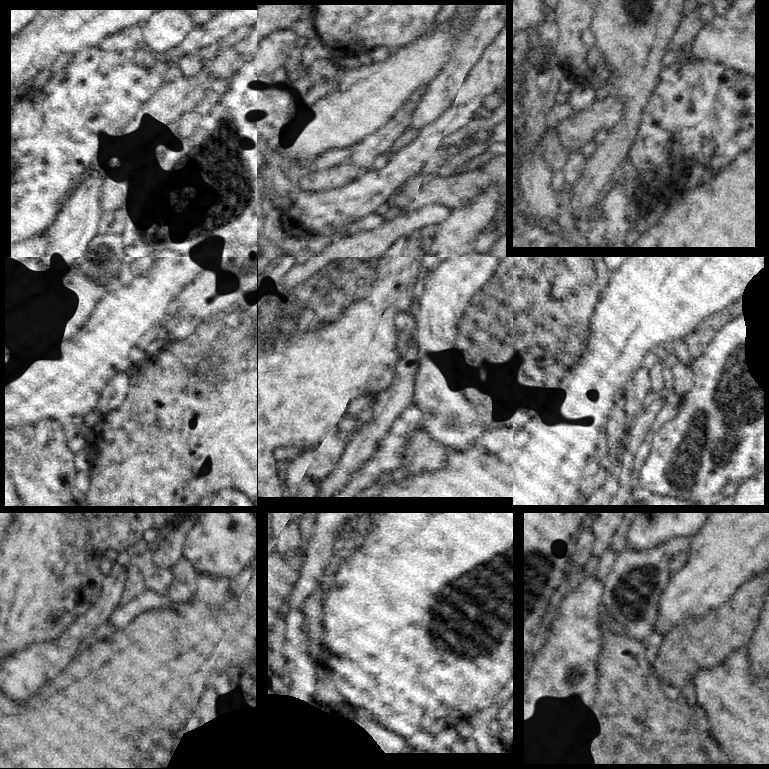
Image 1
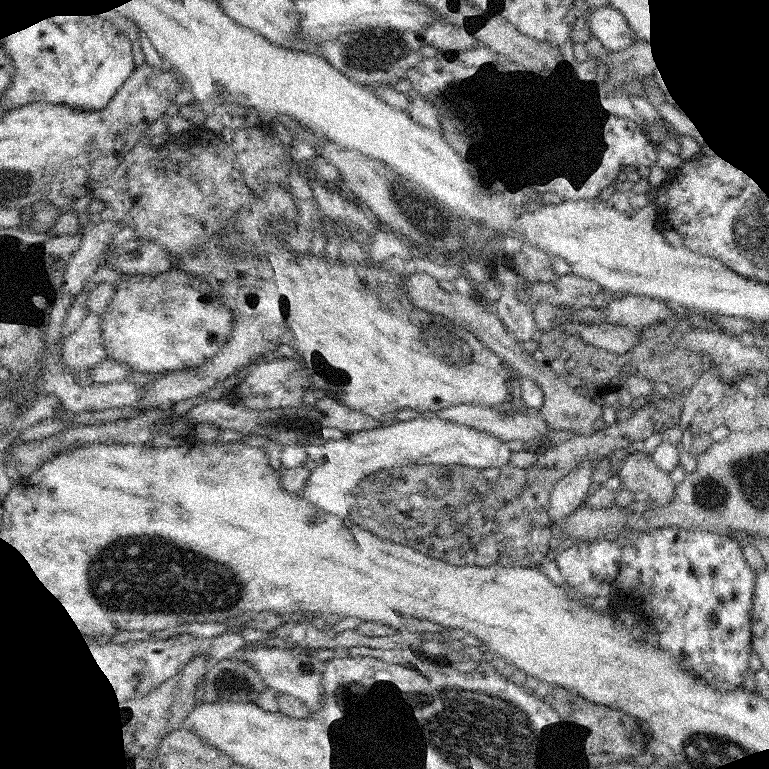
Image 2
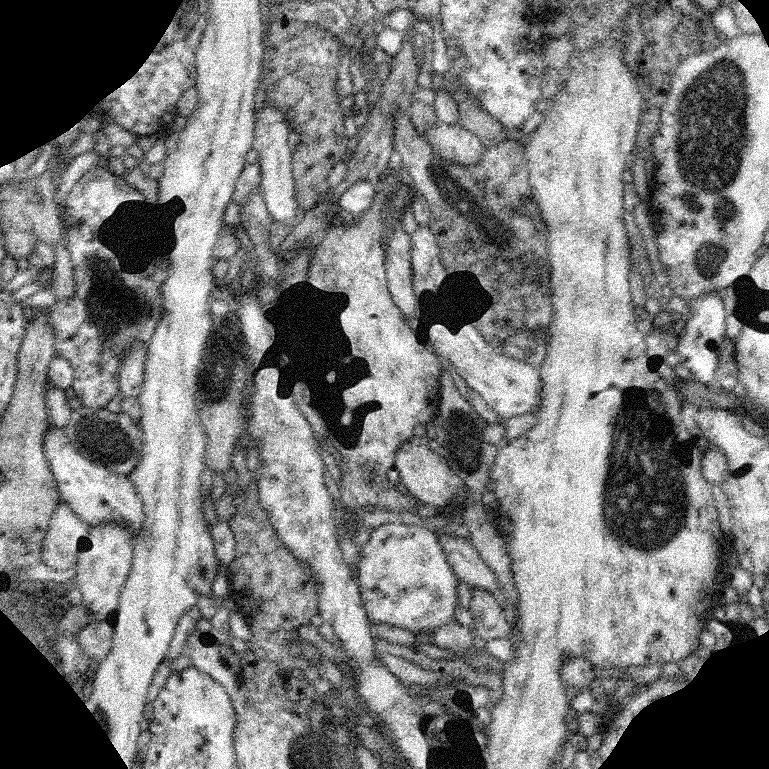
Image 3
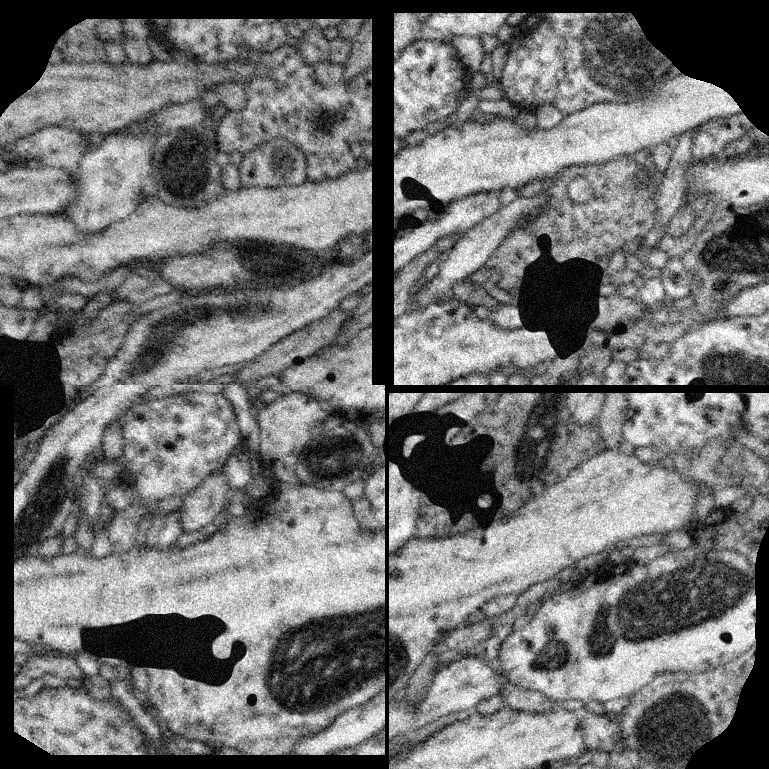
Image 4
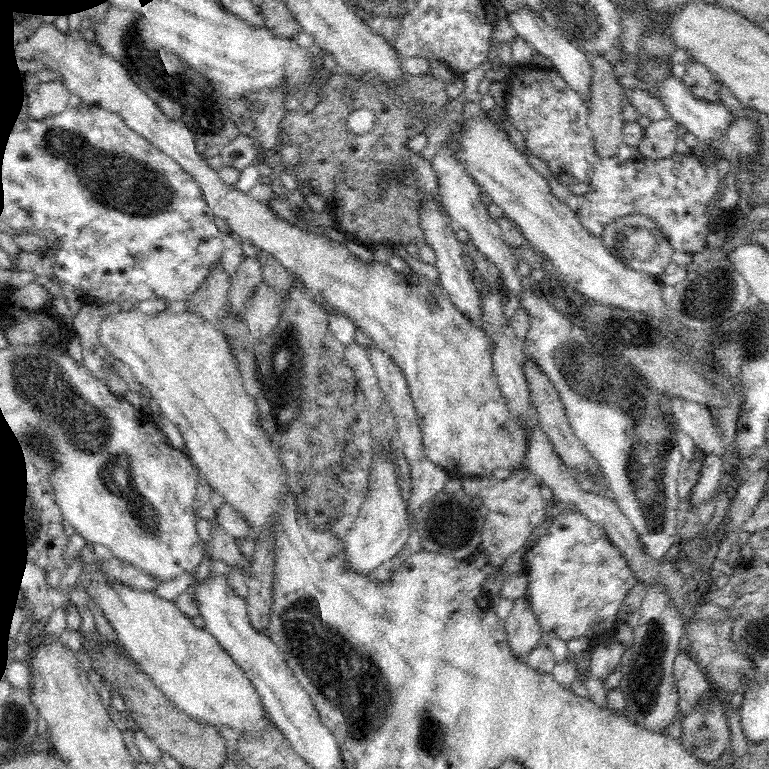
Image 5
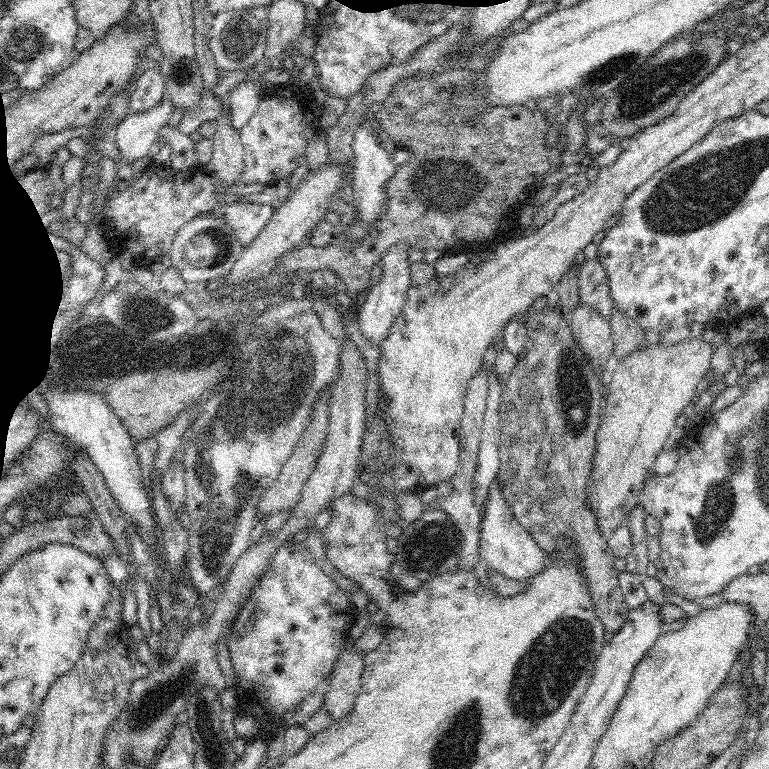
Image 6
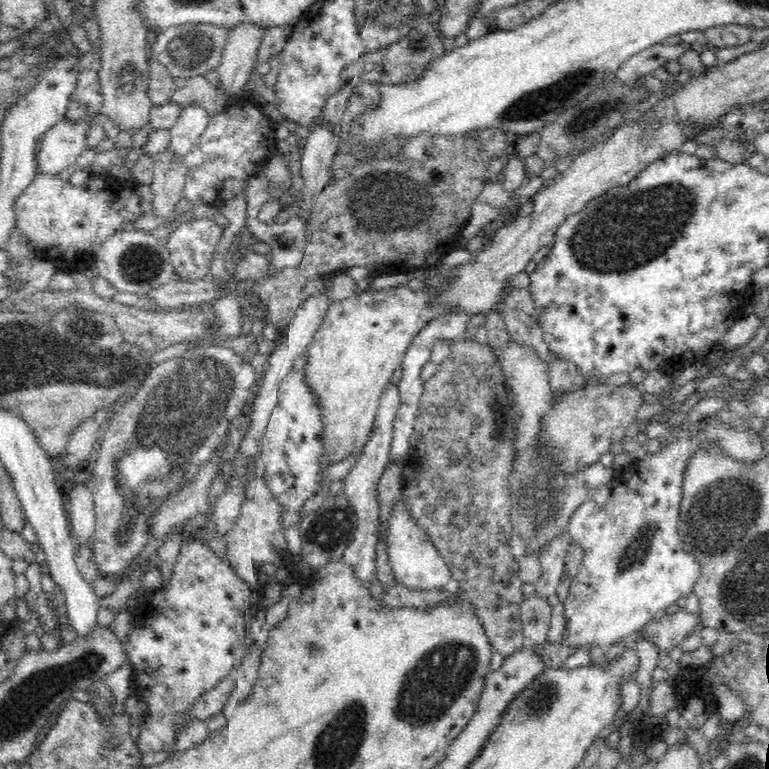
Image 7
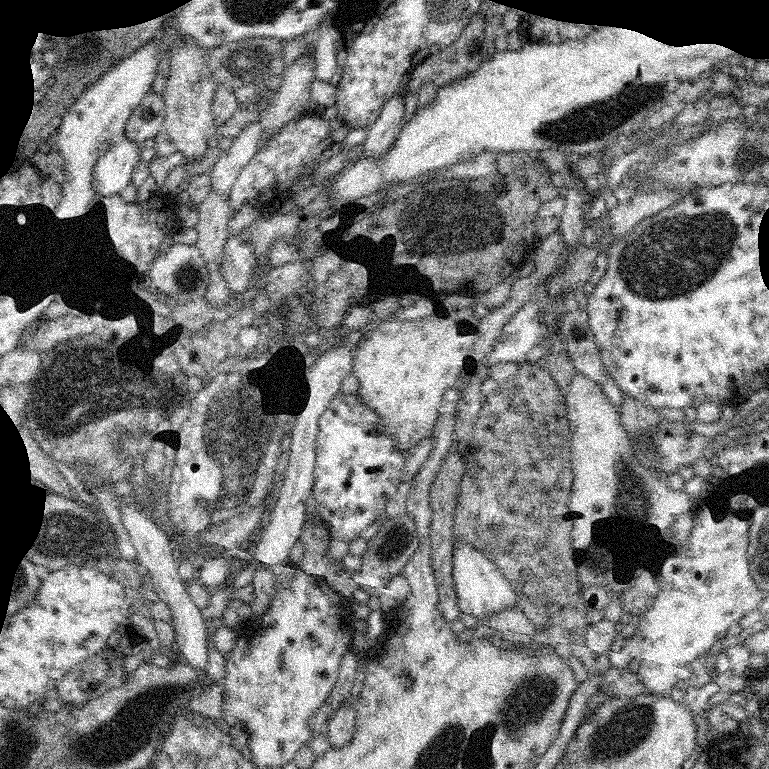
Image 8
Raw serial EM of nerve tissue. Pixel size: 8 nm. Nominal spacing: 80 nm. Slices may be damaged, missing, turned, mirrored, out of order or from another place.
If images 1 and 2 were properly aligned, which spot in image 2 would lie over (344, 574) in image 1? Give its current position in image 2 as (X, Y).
(130, 459)

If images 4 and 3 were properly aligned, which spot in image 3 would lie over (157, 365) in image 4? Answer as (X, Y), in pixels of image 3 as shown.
(308, 523)

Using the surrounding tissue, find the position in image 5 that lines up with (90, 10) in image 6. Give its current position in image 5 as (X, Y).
(765, 0)

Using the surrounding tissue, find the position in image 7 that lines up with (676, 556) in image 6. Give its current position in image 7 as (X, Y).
(591, 588)

